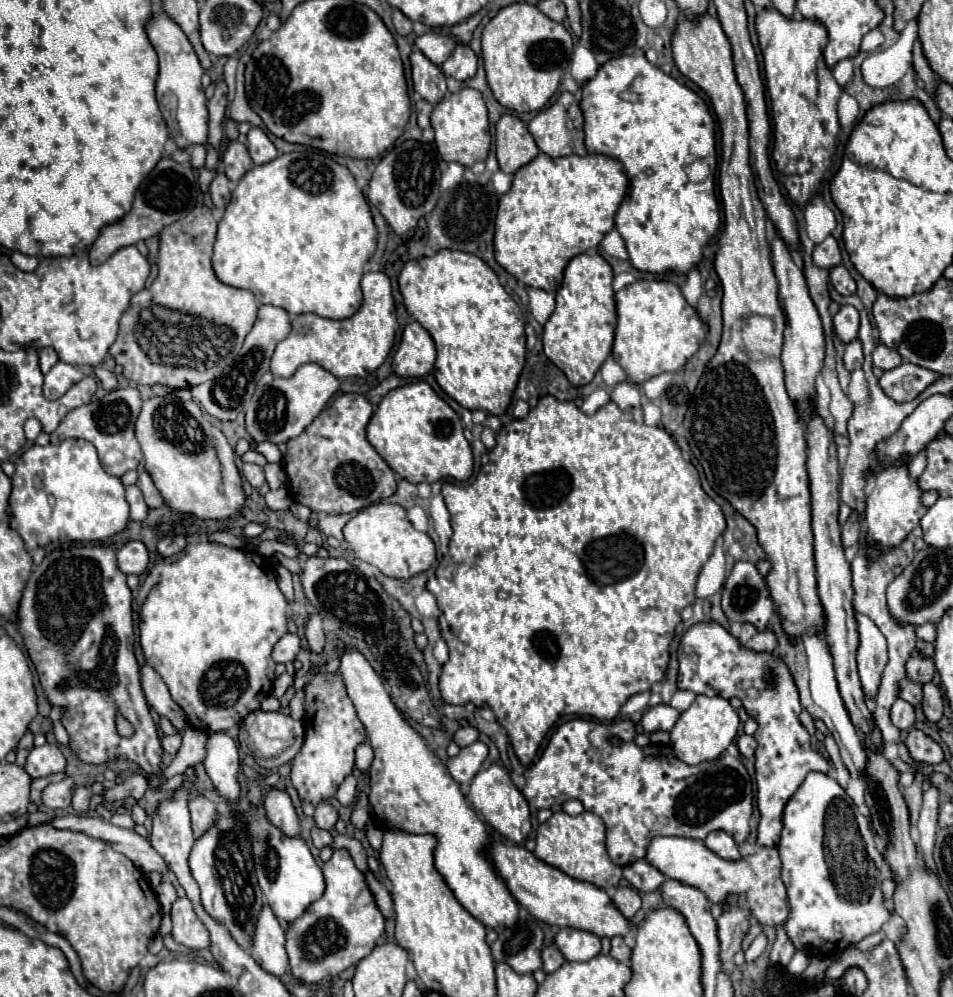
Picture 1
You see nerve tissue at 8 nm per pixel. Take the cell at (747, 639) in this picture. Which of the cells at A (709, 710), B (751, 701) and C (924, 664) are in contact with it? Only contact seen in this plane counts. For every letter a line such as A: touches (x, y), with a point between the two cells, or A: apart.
A: apart
B: touches (752, 650)
C: apart

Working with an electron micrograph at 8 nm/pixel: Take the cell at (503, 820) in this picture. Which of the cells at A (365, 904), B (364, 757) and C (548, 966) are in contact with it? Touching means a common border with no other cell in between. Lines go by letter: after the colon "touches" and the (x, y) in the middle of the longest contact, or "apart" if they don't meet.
A: apart
B: apart
C: apart

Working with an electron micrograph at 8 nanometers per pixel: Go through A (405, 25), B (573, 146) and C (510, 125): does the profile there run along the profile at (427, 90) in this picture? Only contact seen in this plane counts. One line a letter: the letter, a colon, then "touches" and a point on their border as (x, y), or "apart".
A: apart
B: apart
C: apart

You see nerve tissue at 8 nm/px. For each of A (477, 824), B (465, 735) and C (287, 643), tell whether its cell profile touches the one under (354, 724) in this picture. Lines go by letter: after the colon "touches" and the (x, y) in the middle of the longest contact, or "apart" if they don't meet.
A: touches (353, 704)
B: apart
C: apart

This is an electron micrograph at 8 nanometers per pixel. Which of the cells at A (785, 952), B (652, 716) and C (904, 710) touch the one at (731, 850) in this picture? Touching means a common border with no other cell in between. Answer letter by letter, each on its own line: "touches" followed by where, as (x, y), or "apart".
A: apart
B: apart
C: apart

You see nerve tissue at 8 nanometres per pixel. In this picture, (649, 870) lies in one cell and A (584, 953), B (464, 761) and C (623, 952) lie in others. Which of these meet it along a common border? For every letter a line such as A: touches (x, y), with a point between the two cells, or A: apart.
A: apart
B: apart
C: apart

